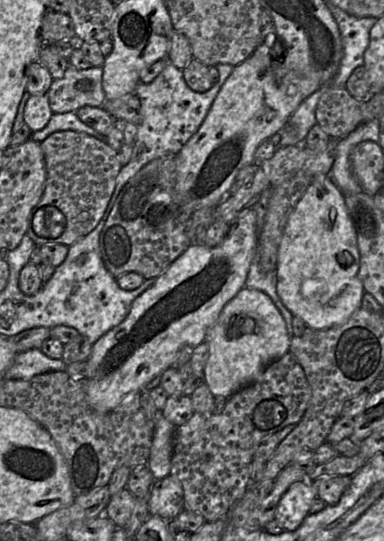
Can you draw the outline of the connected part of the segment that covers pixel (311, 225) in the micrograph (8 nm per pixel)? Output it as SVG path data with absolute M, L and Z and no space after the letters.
M316 175L284 228L276 268L277 294L292 315L306 323L306 327L320 330L337 327L346 323L361 308L365 290L359 278L359 267L357 233L344 195L328 175Z

